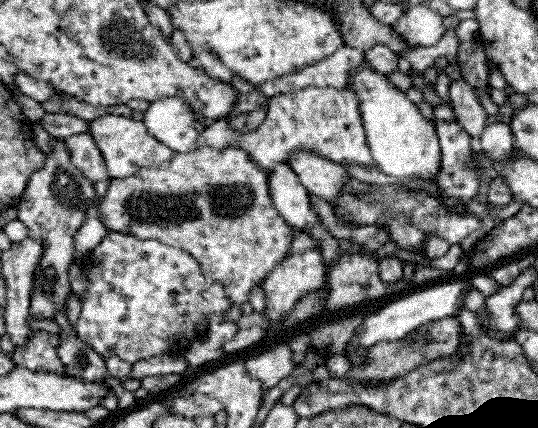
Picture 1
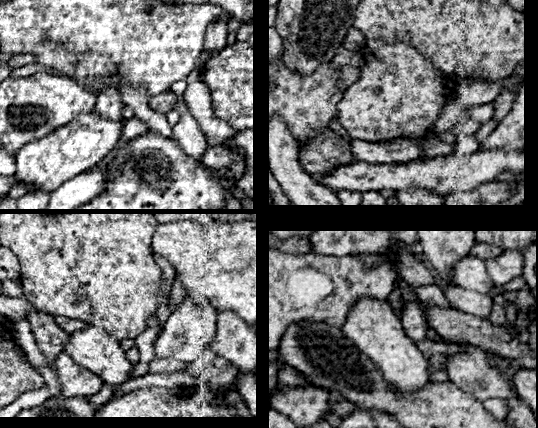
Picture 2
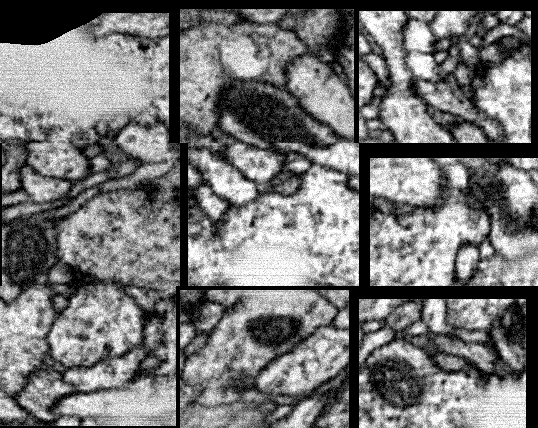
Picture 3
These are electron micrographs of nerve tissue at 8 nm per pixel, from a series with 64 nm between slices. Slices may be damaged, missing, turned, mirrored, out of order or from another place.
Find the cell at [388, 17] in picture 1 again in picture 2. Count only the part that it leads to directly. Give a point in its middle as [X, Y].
[433, 296]

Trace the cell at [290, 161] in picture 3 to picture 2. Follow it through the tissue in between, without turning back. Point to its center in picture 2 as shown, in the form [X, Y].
[340, 406]

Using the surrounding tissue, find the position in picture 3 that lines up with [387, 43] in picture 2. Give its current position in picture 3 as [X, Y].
[94, 272]

